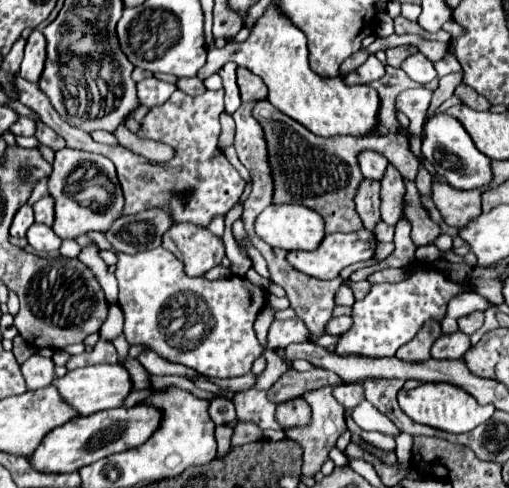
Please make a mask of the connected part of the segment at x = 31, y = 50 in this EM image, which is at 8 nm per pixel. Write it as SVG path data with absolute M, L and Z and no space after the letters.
M33 29L25 43L25 59L21 63L19 75L31 83L37 83L45 65L45 37L41 31Z

